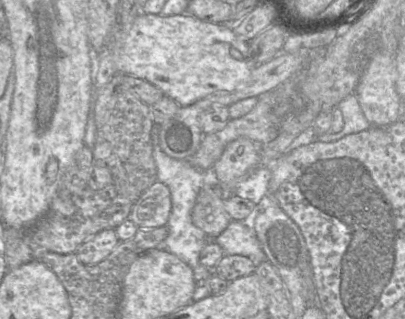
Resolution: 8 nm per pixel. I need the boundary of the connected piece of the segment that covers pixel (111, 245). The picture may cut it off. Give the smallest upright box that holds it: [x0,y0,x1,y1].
[74,229,120,265]

